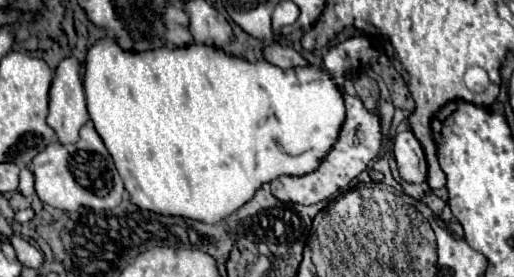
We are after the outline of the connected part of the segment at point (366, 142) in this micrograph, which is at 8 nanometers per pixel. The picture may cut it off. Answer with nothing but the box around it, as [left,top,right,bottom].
[271,94,381,206]

